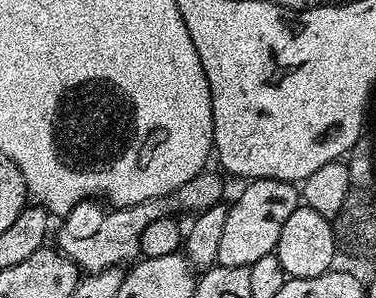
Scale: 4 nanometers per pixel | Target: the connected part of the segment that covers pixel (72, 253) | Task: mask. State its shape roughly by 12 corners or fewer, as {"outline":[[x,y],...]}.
{"outline":[[202,171],[168,197],[110,208],[90,233],[88,204],[64,218],[61,252],[86,274],[132,262],[155,219],[222,200]]}

